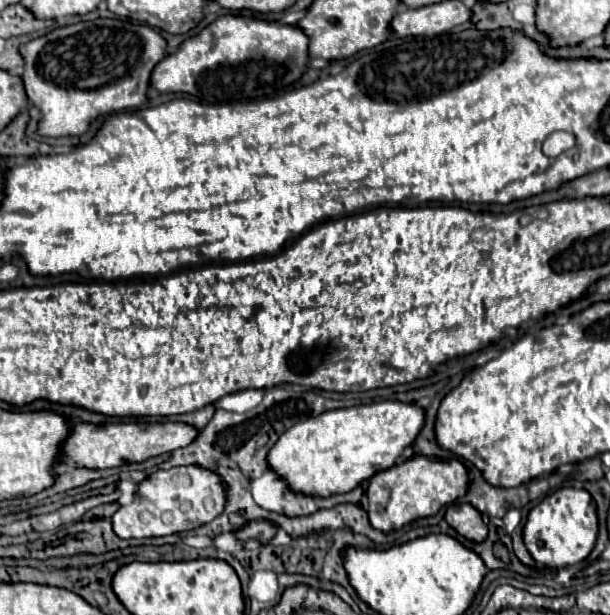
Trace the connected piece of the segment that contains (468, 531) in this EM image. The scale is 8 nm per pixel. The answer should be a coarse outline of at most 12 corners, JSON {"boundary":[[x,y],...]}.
{"boundary":[[468,503],[446,509],[444,519],[470,541],[484,541],[488,527]]}

